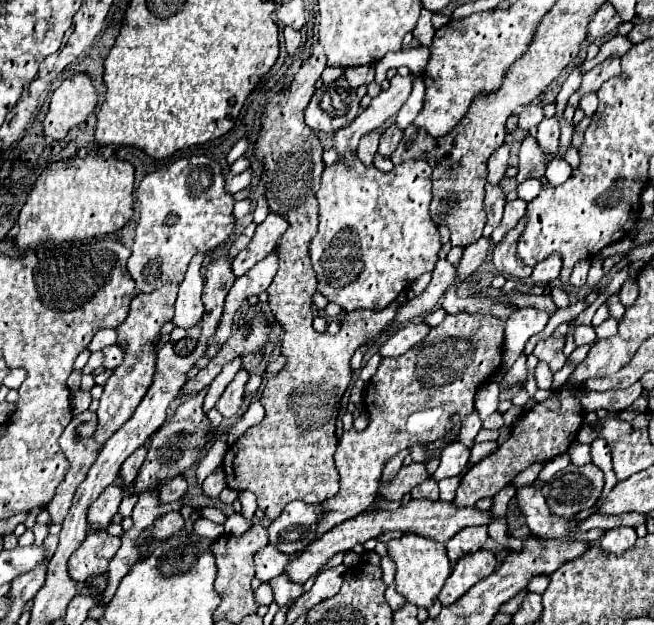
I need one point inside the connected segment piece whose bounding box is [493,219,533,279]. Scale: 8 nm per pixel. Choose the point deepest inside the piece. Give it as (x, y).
(506, 261)

